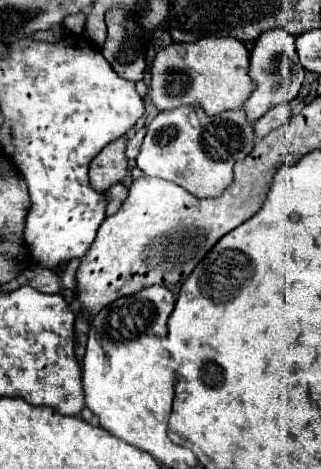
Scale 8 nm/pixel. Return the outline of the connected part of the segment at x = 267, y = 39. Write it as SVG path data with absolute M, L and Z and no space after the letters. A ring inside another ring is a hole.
M283 28L265 32L257 42L251 52L251 66L249 66L249 76L255 84L255 90L249 94L249 98L243 102L243 110L247 114L247 122L255 124L259 116L269 112L269 108L291 102L301 88L305 68L297 60L297 50L295 50L295 38L289 32L283 32Z

